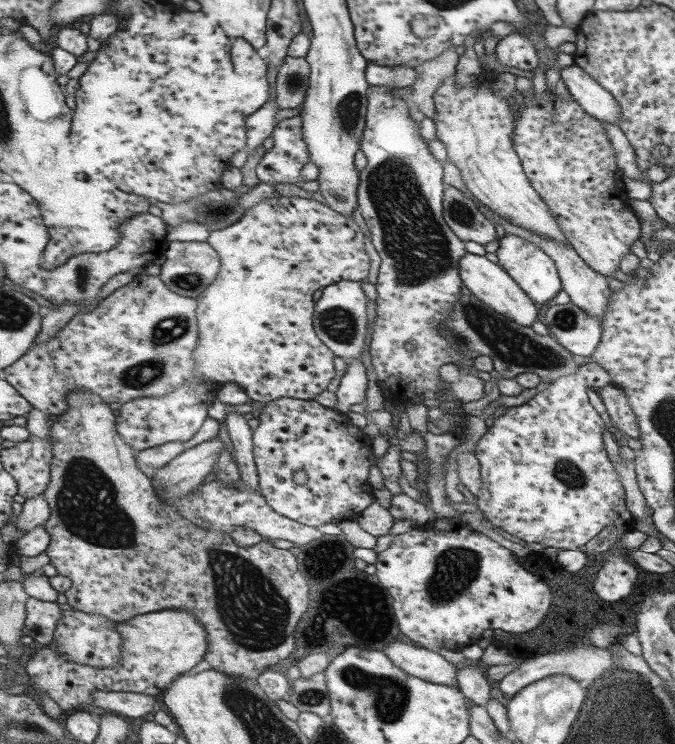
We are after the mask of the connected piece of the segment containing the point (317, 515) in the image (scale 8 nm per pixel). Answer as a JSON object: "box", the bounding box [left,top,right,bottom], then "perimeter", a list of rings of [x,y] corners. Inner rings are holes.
{"box":[255,398,374,527],"perimeter":[[[281,398],[268,402],[259,416],[261,423],[255,430],[255,455],[261,476],[262,493],[276,512],[287,518],[312,527],[338,523],[354,514],[362,513],[374,500],[372,486],[368,486],[370,466],[374,462],[372,440],[346,422],[336,422],[334,409],[324,408],[318,400]],[[304,470],[308,476],[306,484],[296,482],[296,472]]]}

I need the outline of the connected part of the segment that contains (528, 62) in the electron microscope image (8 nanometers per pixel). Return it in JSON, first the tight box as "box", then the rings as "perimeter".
{"box":[495,32,538,71],"perimeter":[[[514,32],[498,42],[495,53],[502,66],[533,71],[538,66],[538,51],[528,35]]]}

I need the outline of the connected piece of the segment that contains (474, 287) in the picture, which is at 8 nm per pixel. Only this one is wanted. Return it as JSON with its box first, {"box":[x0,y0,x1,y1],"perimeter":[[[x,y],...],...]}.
{"box":[458,253,538,327],"perimeter":[[[468,253],[459,262],[460,270],[458,275],[464,286],[470,292],[483,300],[486,305],[500,314],[506,316],[510,320],[517,322],[519,325],[531,327],[538,318],[538,311],[536,310],[536,303],[520,289],[520,286],[514,282],[513,278],[497,263],[490,261],[488,258]]]}

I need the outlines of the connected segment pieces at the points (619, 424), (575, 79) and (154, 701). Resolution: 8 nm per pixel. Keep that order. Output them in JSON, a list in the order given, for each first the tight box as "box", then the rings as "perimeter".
[{"box":[596,384,640,440],"perimeter":[[[612,384],[596,390],[605,404],[611,425],[616,427],[618,432],[638,440],[640,438],[639,420],[624,390]]]},{"box":[560,64,621,125],"perimeter":[[[576,64],[564,66],[560,70],[560,75],[570,96],[588,114],[613,125],[619,123],[621,108],[617,100],[583,69]]]},{"box":[95,691,165,718],"perimeter":[[[100,691],[95,694],[97,706],[112,712],[118,712],[132,718],[144,718],[148,714],[160,711],[165,706],[158,698],[136,692]]]}]

